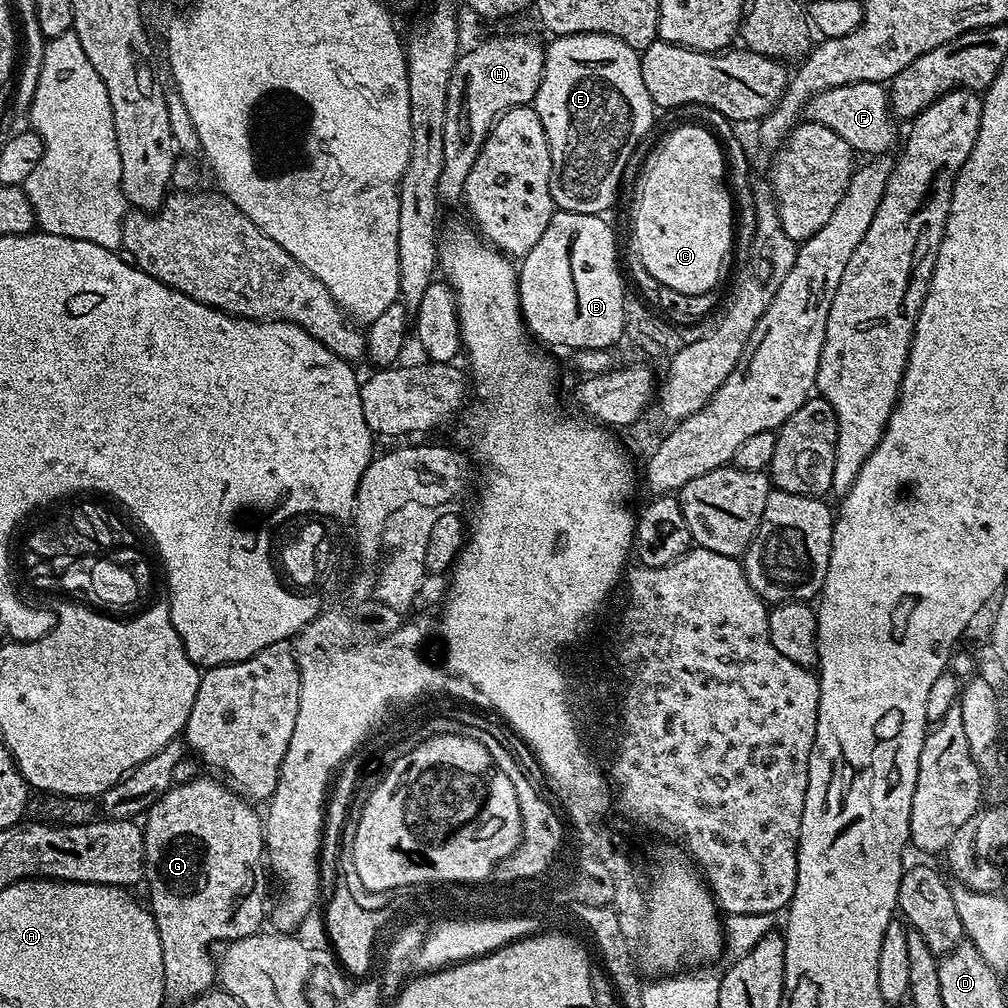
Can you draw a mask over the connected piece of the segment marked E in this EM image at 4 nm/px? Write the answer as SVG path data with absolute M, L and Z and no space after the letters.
M570 34L569 36L557 36L547 45L544 54L544 73L542 82L536 91L534 107L538 118L542 118L542 130L546 130L546 138L550 146L550 194L552 203L559 211L577 212L578 214L590 214L598 216L607 213L607 208L616 200L616 191L621 191L621 180L623 178L623 168L626 166L627 159L636 146L640 143L641 138L653 131L654 128L654 105L650 98L650 90L646 90L646 82L642 82L642 66L640 65L640 52L635 48L626 46L613 36L606 34Z

